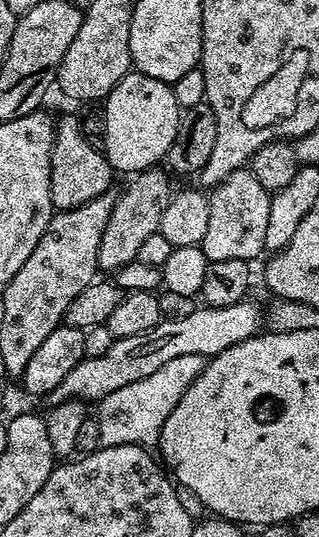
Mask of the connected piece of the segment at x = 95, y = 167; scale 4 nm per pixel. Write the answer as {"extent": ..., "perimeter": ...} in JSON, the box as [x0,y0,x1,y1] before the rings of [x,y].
{"extent":[50,119,114,211],"perimeter":[[[64,119],[54,127],[50,157],[50,197],[56,211],[69,211],[94,197],[109,194],[114,172],[103,150],[84,133],[81,120]]]}

